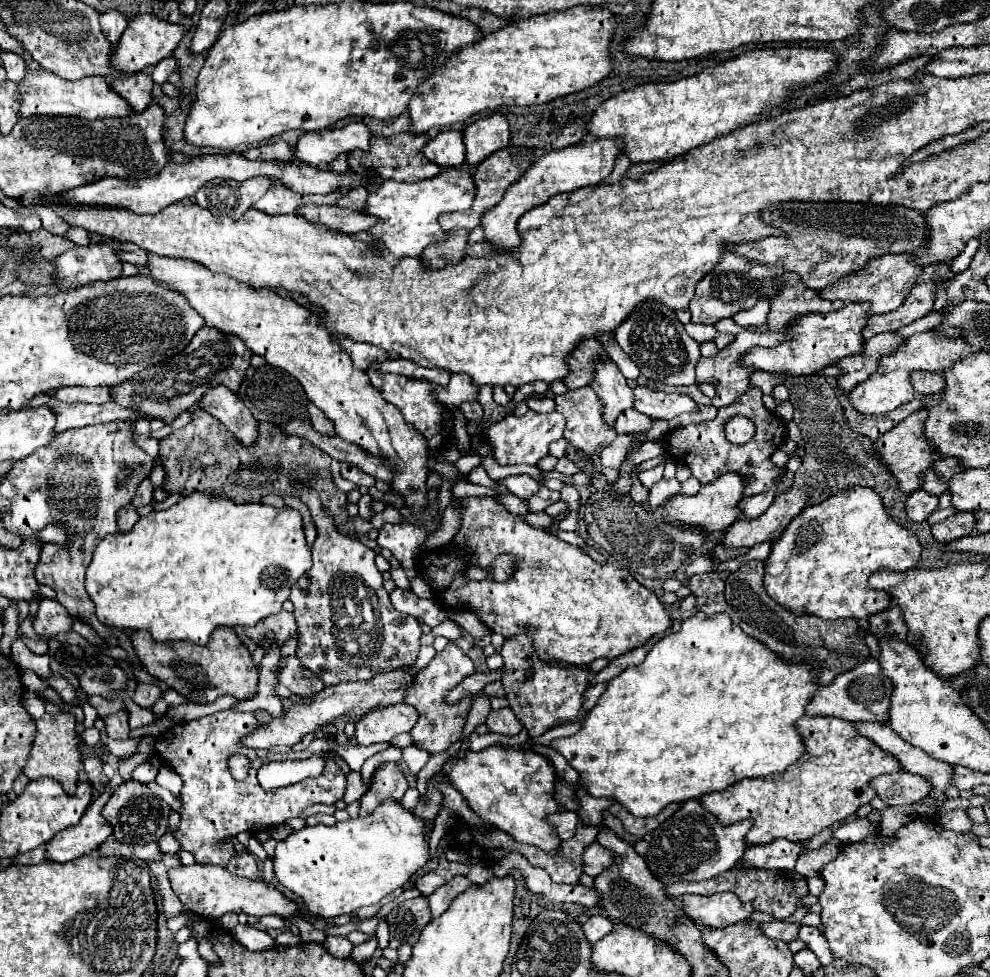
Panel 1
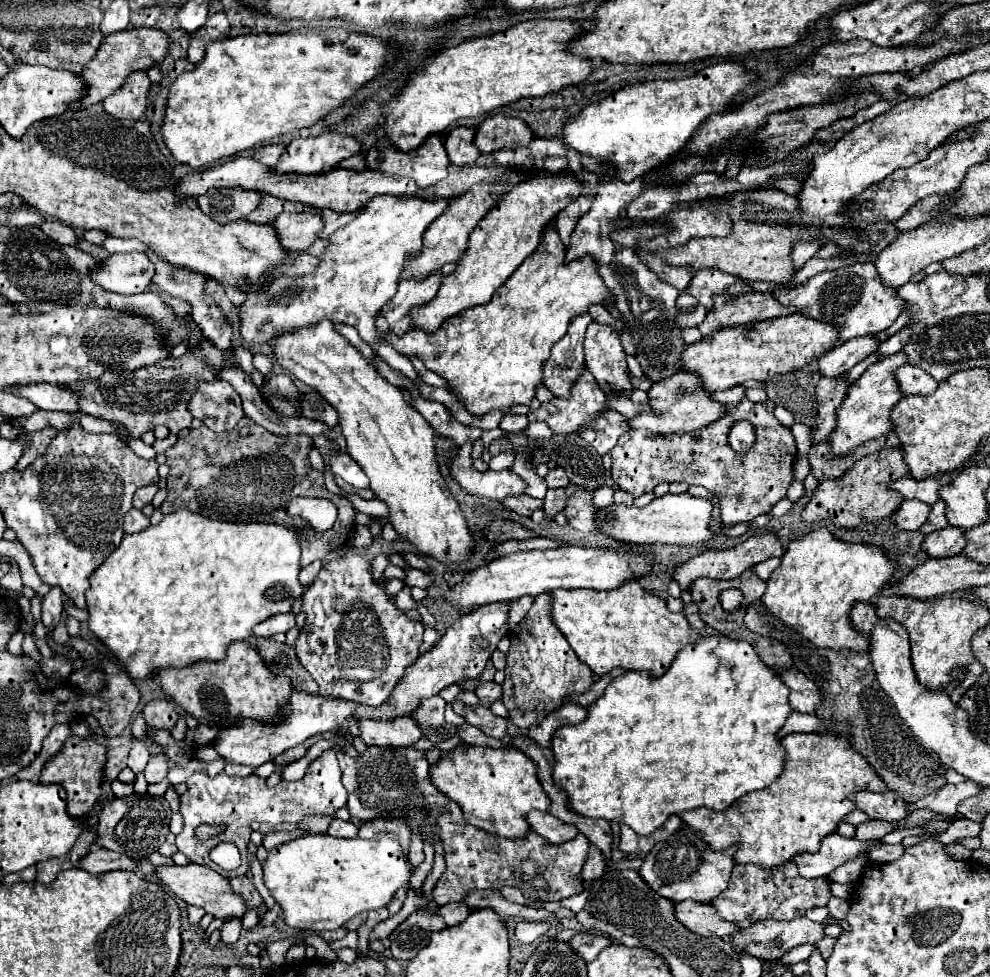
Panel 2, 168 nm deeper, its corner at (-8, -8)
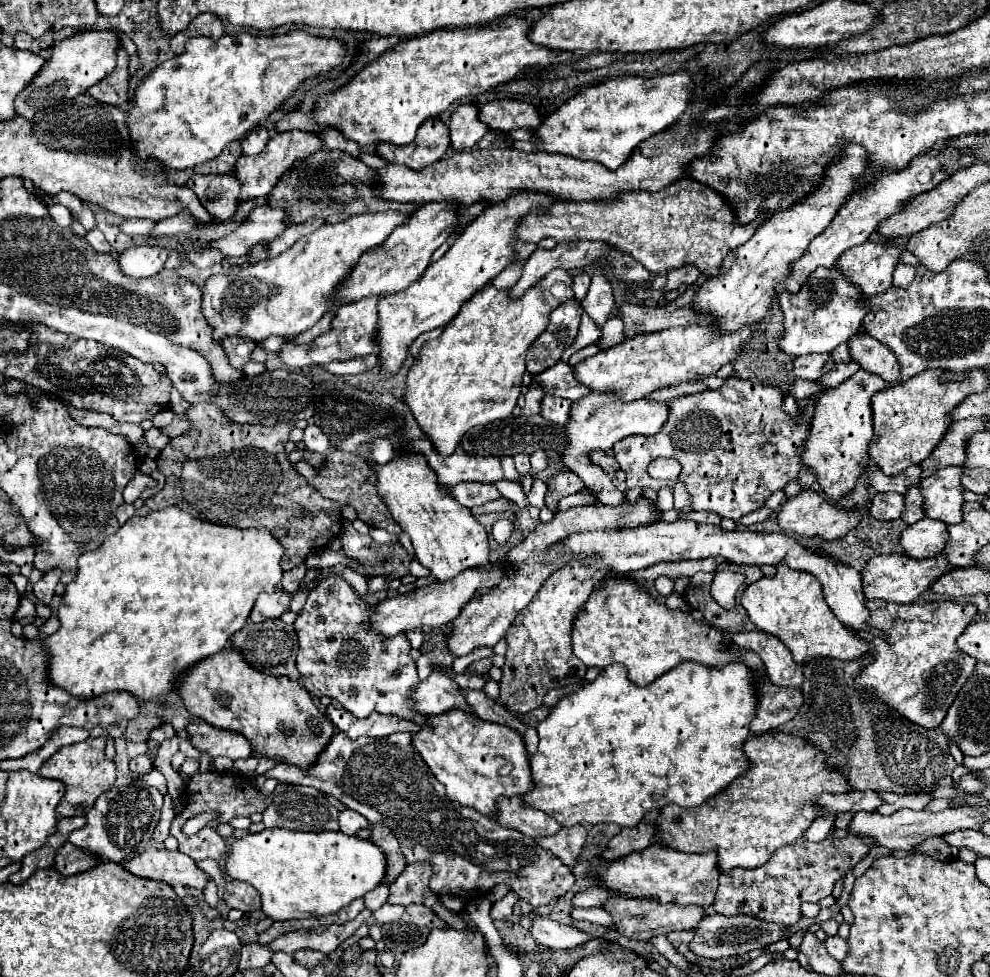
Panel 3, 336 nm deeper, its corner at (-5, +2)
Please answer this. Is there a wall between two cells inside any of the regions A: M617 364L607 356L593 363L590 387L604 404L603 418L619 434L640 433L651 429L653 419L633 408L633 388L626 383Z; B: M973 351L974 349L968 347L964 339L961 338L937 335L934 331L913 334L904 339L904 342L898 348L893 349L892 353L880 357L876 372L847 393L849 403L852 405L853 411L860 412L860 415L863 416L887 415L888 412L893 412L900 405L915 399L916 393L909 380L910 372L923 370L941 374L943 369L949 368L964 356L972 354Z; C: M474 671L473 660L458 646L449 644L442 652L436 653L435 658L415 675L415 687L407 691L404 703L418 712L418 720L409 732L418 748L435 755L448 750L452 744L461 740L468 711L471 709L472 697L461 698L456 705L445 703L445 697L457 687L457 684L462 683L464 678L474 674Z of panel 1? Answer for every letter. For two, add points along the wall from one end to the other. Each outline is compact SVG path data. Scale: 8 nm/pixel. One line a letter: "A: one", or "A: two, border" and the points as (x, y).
A: two, border (632, 407), (622, 411), (612, 422), (611, 426)
B: one
C: one

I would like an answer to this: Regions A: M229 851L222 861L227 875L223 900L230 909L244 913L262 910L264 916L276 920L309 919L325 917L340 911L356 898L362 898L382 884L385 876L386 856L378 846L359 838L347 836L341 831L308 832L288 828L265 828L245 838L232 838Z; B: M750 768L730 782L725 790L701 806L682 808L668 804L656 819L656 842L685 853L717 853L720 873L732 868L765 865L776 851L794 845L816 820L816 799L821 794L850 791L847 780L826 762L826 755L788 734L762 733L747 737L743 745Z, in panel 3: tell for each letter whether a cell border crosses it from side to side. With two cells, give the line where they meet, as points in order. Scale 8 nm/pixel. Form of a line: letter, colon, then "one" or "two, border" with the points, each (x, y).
A: two, border (227, 880), (235, 879), (248, 883), (259, 894), (260, 909)
B: one

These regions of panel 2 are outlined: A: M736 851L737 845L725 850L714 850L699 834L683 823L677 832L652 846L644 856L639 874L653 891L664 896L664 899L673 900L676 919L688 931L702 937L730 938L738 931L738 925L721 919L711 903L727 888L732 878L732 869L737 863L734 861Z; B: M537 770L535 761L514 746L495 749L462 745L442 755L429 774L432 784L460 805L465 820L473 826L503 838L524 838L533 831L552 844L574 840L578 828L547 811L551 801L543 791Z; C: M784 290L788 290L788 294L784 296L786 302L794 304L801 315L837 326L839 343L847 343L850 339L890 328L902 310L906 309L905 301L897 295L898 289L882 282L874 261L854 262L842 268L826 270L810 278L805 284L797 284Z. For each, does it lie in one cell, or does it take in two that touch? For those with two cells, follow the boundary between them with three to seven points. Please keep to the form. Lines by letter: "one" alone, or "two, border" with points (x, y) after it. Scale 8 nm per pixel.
A: two, border (710, 903), (683, 899), (674, 904)
B: two, border (547, 811), (533, 809), (527, 815), (525, 818), (531, 830)
C: one

